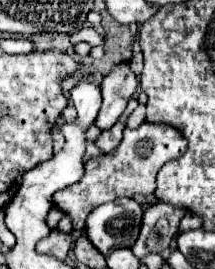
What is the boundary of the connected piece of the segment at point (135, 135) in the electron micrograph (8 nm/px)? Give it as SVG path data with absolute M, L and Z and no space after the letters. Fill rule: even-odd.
M142 123L137 129L125 128L120 145L112 153L88 161L84 177L78 183L58 191L56 207L72 217L74 229L84 229L86 217L94 207L114 201L116 197L152 195L156 191L156 175L160 167L166 161L178 159L186 151L186 145L186 137L170 125Z

